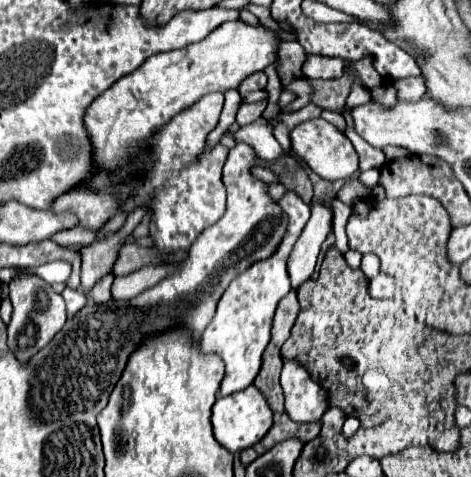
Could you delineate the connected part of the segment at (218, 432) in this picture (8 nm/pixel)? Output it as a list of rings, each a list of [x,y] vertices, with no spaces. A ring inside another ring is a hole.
[[[248,386],[242,392],[230,394],[226,398],[218,398],[212,408],[212,426],[216,440],[230,452],[240,452],[244,448],[254,446],[264,438],[264,434],[272,426],[272,410],[260,390],[256,386]]]

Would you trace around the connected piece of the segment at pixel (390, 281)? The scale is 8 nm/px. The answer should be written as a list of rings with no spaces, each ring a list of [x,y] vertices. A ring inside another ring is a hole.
[[[378,274],[374,280],[370,280],[368,292],[370,292],[372,298],[378,298],[378,300],[392,298],[392,294],[394,294],[394,278],[388,276],[388,274]]]

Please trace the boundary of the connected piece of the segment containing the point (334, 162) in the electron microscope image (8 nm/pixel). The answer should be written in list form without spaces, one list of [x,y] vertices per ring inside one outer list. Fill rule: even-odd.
[[[314,118],[314,120],[306,120],[302,124],[298,124],[292,132],[290,132],[290,142],[292,142],[292,150],[310,166],[314,168],[314,172],[328,176],[328,180],[346,180],[350,178],[354,172],[358,172],[358,154],[352,146],[352,142],[346,138],[346,134],[338,132],[336,126],[332,126],[330,122],[322,120],[322,118]]]

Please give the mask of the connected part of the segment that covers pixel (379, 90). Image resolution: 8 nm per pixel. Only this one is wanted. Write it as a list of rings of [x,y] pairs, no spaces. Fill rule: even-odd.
[[[384,82],[382,86],[372,89],[371,98],[387,108],[393,107],[397,101],[397,91],[393,82]]]

